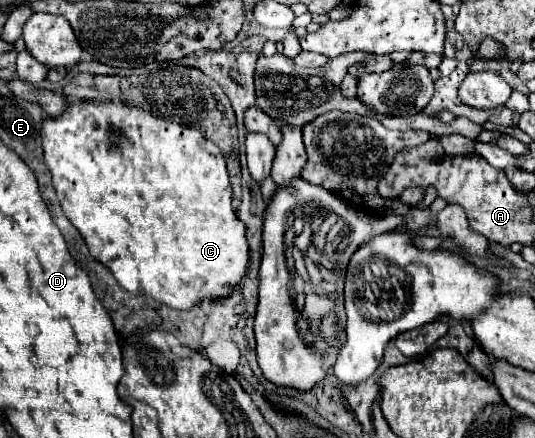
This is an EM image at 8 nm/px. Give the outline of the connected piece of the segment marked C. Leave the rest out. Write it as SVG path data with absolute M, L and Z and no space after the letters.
M79 101L77 105L67 107L59 119L45 119L43 121L43 151L45 151L45 163L53 175L53 185L59 197L59 203L63 207L63 213L67 219L79 229L83 235L91 255L101 261L105 267L111 269L115 279L131 293L135 295L147 295L161 305L167 305L177 311L191 311L195 305L201 305L203 301L221 301L227 295L231 295L233 287L243 279L247 265L249 265L249 243L247 243L247 227L245 223L237 217L231 199L231 183L229 183L229 173L225 167L225 157L221 149L205 139L197 129L177 125L165 119L159 119L151 113L145 113L135 107L127 105L117 105L117 103L105 103L105 105L93 105L91 101Z

